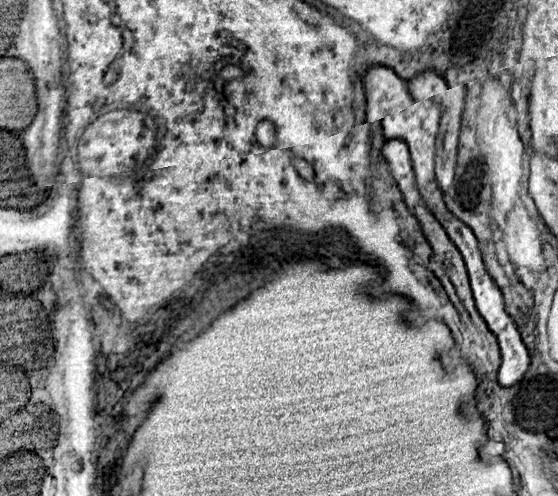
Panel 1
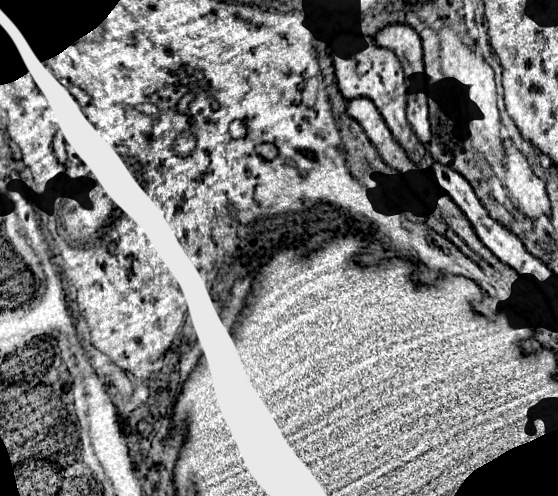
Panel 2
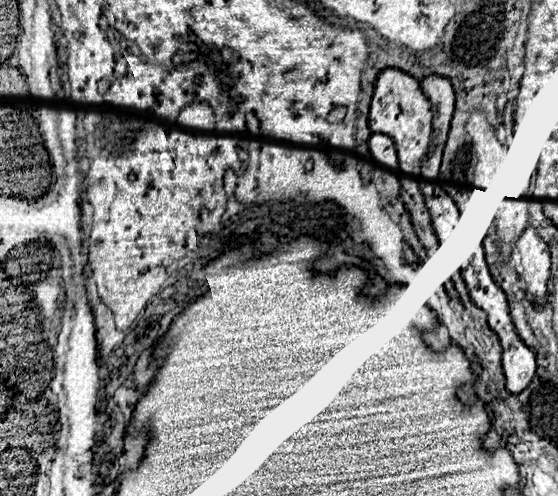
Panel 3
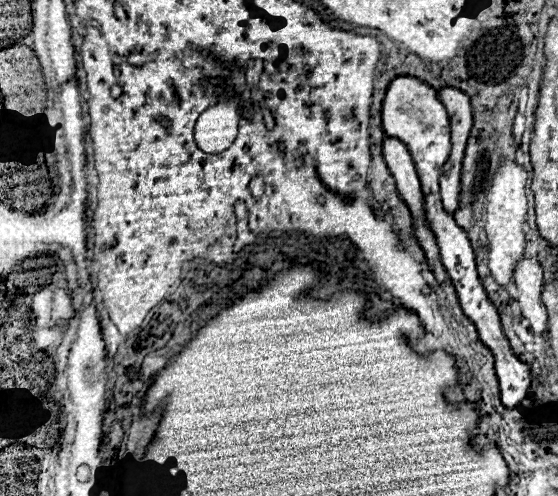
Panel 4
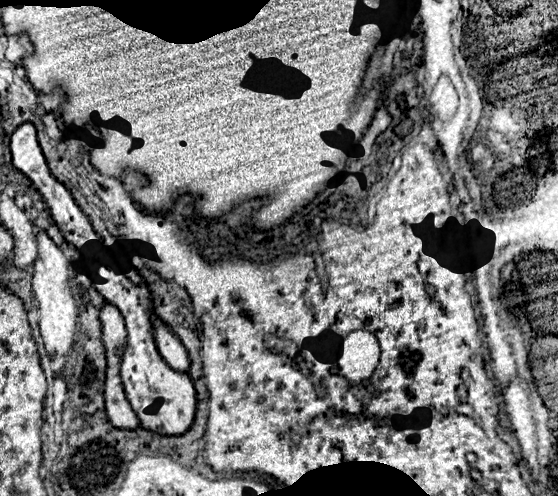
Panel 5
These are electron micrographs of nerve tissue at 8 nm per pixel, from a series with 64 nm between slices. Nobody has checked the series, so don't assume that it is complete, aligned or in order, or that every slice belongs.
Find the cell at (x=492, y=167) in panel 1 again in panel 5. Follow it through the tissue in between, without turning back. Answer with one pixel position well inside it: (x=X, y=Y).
(x=57, y=312)

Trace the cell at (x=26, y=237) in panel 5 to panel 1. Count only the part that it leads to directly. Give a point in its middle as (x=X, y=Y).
(x=522, y=241)

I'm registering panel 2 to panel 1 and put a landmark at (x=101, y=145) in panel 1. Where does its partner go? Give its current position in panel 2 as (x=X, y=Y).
(x=77, y=218)

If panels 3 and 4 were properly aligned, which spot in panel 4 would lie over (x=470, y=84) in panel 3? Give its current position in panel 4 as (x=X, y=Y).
(x=484, y=96)

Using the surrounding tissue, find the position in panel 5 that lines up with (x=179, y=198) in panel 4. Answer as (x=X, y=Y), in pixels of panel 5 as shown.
(x=385, y=282)

